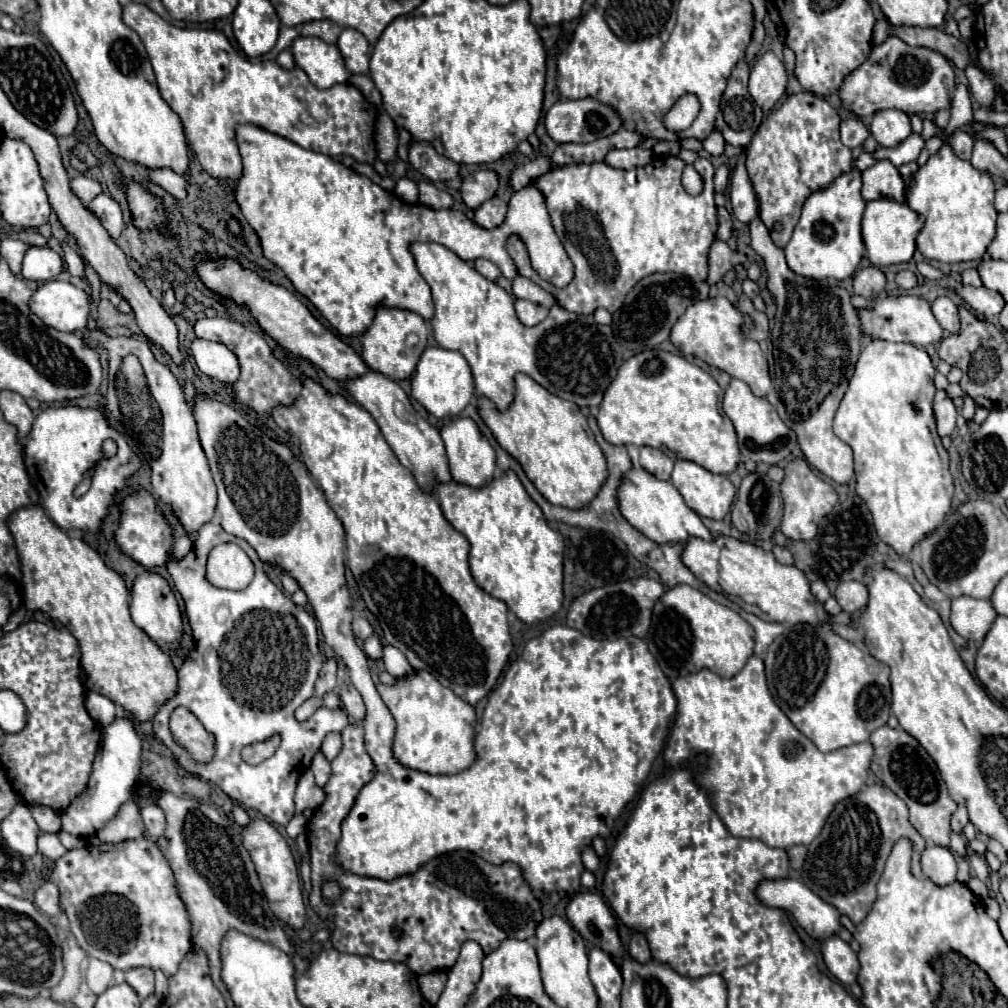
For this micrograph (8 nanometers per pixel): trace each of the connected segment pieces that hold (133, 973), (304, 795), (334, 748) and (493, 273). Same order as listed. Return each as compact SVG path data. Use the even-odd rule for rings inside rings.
M136 967L126 971L126 983L134 987L140 999L146 999L154 993L154 971L148 967Z
M310 769L306 773L302 773L300 781L298 781L298 789L296 789L296 813L302 813L304 809L318 809L326 799L326 793L322 787L314 785L314 775L310 773Z
M328 733L326 737L324 737L324 741L322 741L322 753L324 753L324 757L328 759L328 761L332 761L338 753L340 753L340 747L342 747L342 739L340 739L340 735L338 733Z
M478 259L476 261L476 271L480 273L480 275L484 275L488 281L496 281L502 273L500 273L500 269L492 263L492 261L488 261L488 259Z

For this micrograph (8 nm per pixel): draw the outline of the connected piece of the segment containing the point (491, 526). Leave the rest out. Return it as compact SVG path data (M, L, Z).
M504 473L482 489L472 489L450 481L448 485L436 485L436 495L440 499L444 517L468 539L472 577L488 595L504 601L522 623L538 623L558 613L562 607L564 537L548 527L542 511L530 499L516 473Z

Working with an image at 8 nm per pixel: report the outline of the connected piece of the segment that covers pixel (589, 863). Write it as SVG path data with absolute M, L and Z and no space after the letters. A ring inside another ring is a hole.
M591 846L586 847L581 854L582 863L586 870L595 872L600 865L600 858Z

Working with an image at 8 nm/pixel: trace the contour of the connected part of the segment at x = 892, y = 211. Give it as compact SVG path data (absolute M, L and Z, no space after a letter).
M890 199L868 201L862 217L862 239L872 265L884 267L892 263L908 263L916 251L916 235L922 229L922 215L914 213L906 203L898 205Z

